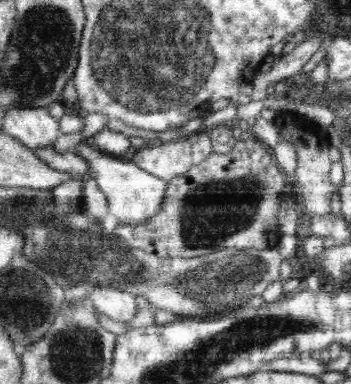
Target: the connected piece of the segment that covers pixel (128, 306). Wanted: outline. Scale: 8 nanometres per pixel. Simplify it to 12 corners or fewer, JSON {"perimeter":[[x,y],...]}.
{"perimeter":[[110,286],[88,295],[100,314],[126,323],[139,310],[136,295]]}

